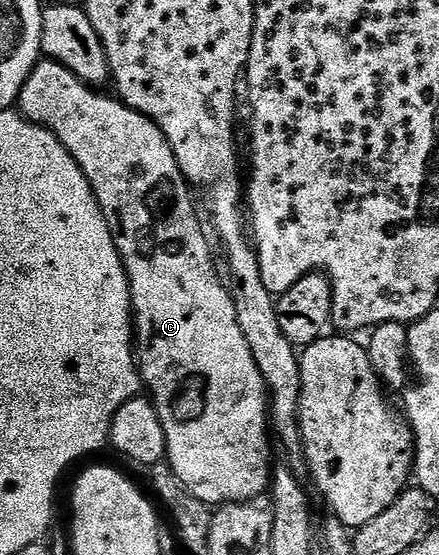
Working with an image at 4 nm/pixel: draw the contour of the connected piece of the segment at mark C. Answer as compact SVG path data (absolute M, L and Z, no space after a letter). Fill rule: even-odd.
M43 59L43 60L40 60L40 62L39 62L39 64L38 64L38 65L36 65L36 67L35 67L35 69L34 69L34 70L33 70L33 72L31 72L31 74L30 74L30 75L29 75L29 79L28 79L28 80L27 80L27 82L26 82L26 83L25 83L25 84L24 84L24 85L23 85L23 90L21 90L21 92L20 92L20 93L19 93L19 100L18 100L18 102L17 102L17 105L18 105L18 108L19 108L19 109L20 109L20 110L21 110L21 113L22 113L22 116L24 116L24 117L26 117L26 118L27 118L27 120L29 120L29 121L31 121L31 122L32 122L32 123L33 123L33 124L34 124L34 125L42 125L42 126L43 126L43 128L45 128L45 129L47 129L47 130L49 130L49 132L50 132L50 133L53 133L53 134L54 134L54 135L55 135L55 138L57 138L57 139L58 139L58 140L59 140L59 142L61 142L61 143L62 143L62 144L63 144L63 146L65 146L65 148L66 148L66 149L67 149L67 150L68 150L68 151L69 151L69 155L73 155L73 159L74 159L74 160L75 160L75 162L77 162L77 163L78 163L78 165L79 165L79 166L80 166L80 167L81 167L81 171L82 171L82 172L83 172L83 174L84 174L84 175L85 175L85 179L89 179L89 183L90 183L90 184L91 184L91 186L92 186L92 187L93 187L93 195L94 195L94 196L95 196L95 198L96 198L96 199L97 199L97 203L98 203L98 204L99 204L99 206L100 206L100 207L101 207L101 211L102 211L102 212L103 212L103 214L104 214L104 215L105 215L105 219L106 219L106 220L107 220L107 222L108 222L108 223L109 223L109 231L110 231L110 232L111 232L111 234L112 234L112 235L113 235L113 243L117 243L117 251L118 251L118 252L119 252L119 254L120 254L120 255L121 255L121 259L122 259L122 260L123 260L123 266L124 266L124 267L125 267L125 271L126 271L126 272L127 272L127 278L128 278L128 279L129 279L129 283L130 283L130 284L131 284L131 312L132 312L132 314L133 314L133 344L134 344L134 346L135 346L135 351L136 351L136 354L137 354L137 364L138 364L138 366L139 366L139 376L140 376L140 378L141 378L141 381L142 381L142 384L143 384L143 385L144 385L144 386L145 386L145 389L146 389L146 392L147 392L147 393L148 393L148 394L149 394L149 396L150 396L150 398L151 398L151 400L152 400L152 401L154 401L154 403L155 403L155 410L156 410L156 411L157 411L157 415L158 415L158 416L159 416L159 418L160 418L160 419L161 419L161 427L162 427L162 428L163 428L163 430L164 430L164 431L165 431L165 439L166 439L166 440L167 440L167 456L166 456L166 458L165 458L165 461L166 461L166 464L168 464L168 465L170 465L170 466L171 466L171 469L172 469L172 470L173 470L173 471L174 471L174 473L175 473L175 474L176 474L176 475L177 475L177 479L178 479L178 480L179 480L179 482L181 482L181 484L182 484L182 485L183 485L183 486L184 486L184 487L185 487L185 488L187 488L187 489L188 489L188 491L190 491L190 493L191 493L191 494L192 494L192 495L193 495L193 496L194 496L194 497L195 497L195 498L196 498L196 499L197 499L197 500L198 500L198 501L203 501L203 502L205 502L205 503L206 503L206 504L207 504L207 506L209 506L209 507L218 507L218 506L220 506L220 505L226 505L226 504L228 504L228 503L247 503L247 502L250 502L250 501L251 501L251 500L252 500L252 499L259 499L259 496L261 496L261 495L262 495L262 493L263 493L263 496L264 496L264 494L266 494L266 493L267 493L267 492L268 492L268 489L269 489L269 486L270 486L270 483L271 483L271 474L272 474L272 472L273 472L273 464L272 464L272 465L271 465L271 441L272 441L272 445L273 445L273 437L272 437L272 434L271 434L271 433L270 433L270 432L269 432L269 394L268 394L268 391L267 391L267 384L265 384L265 382L264 382L264 381L263 381L263 380L262 380L262 379L261 379L261 371L257 371L257 363L256 363L256 362L255 362L255 360L254 360L254 359L253 359L253 351L249 351L249 343L245 343L245 335L241 335L241 323L237 323L237 311L236 311L236 310L235 310L235 308L234 308L234 307L233 307L233 299L232 299L232 298L231 298L231 291L230 291L230 288L228 288L228 286L227 286L227 285L226 285L226 284L224 284L224 282L223 282L223 285L222 285L222 283L221 283L221 282L219 282L219 273L218 273L218 271L217 271L217 270L215 270L215 261L214 261L214 259L213 259L213 258L211 258L211 245L210 245L210 243L209 243L209 242L207 242L207 233L208 233L208 230L207 230L207 229L206 229L206 228L205 228L205 225L204 225L204 229L205 229L205 230L203 230L203 225L202 225L202 223L201 223L201 222L199 222L199 217L198 217L198 215L197 215L197 214L195 214L195 201L194 201L194 199L193 199L193 198L191 198L191 192L193 192L193 189L192 189L192 186L191 186L191 185L190 185L190 184L189 184L189 182L188 182L188 180L187 180L187 178L186 178L186 177L184 177L184 175L183 175L183 172L182 172L182 171L181 171L181 167L180 167L180 166L179 166L179 164L178 164L178 163L177 163L177 159L176 159L176 158L175 158L175 156L174 156L174 155L173 155L173 151L172 151L172 150L171 150L171 148L170 148L170 147L169 147L169 143L168 143L168 142L167 142L167 140L166 140L166 139L165 139L165 135L164 135L164 134L163 134L163 132L161 132L161 130L160 130L160 129L159 129L159 128L158 128L158 127L157 127L157 126L156 126L156 125L155 125L155 124L153 124L153 123L152 123L152 121L151 121L151 120L150 120L150 119L148 119L148 117L146 117L146 116L145 116L145 115L141 115L141 114L140 114L140 113L139 113L139 112L138 112L138 111L137 111L137 110L135 110L135 109L130 109L130 107L129 107L129 106L128 106L128 105L124 105L124 104L123 104L123 102L122 102L122 101L120 101L120 100L119 100L119 98L118 98L118 96L115 96L115 95L110 95L110 96L111 96L111 97L106 97L106 95L105 95L105 94L103 94L103 91L100 91L100 90L99 90L99 89L98 89L98 88L95 88L95 87L92 87L92 86L89 86L89 85L86 85L86 83L85 83L85 82L84 82L84 81L79 81L79 80L78 80L78 79L77 79L77 75L73 75L73 71L69 71L69 70L68 70L68 69L66 69L66 68L65 68L65 67L61 67L61 63L57 63L57 62L56 62L56 61L49 61L49 60L46 60L46 59Z

